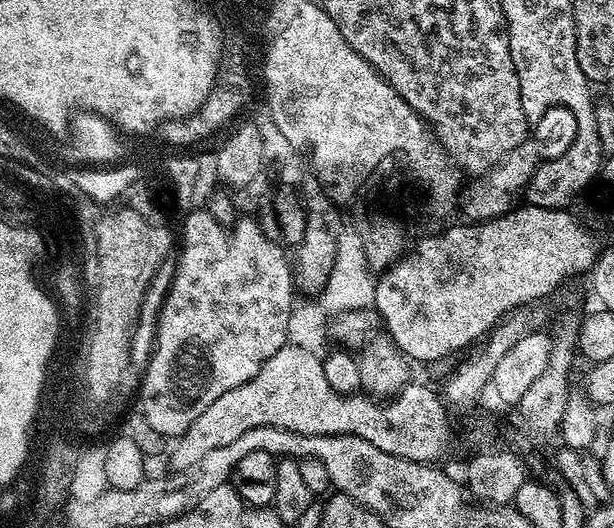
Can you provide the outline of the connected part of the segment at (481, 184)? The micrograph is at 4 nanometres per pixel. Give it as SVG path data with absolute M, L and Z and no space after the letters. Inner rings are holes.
M549 105L545 113L539 118L540 131L537 132L536 138L535 134L525 138L524 143L511 150L493 170L477 177L473 181L476 183L470 188L467 187L462 198L464 214L468 217L465 219L481 224L492 218L502 217L503 214L511 210L516 202L514 201L516 194L518 198L518 195L527 186L530 176L540 167L541 161L562 156L562 152L566 152L566 148L570 148L570 144L574 144L576 116L577 111L575 109L567 110L564 106Z

